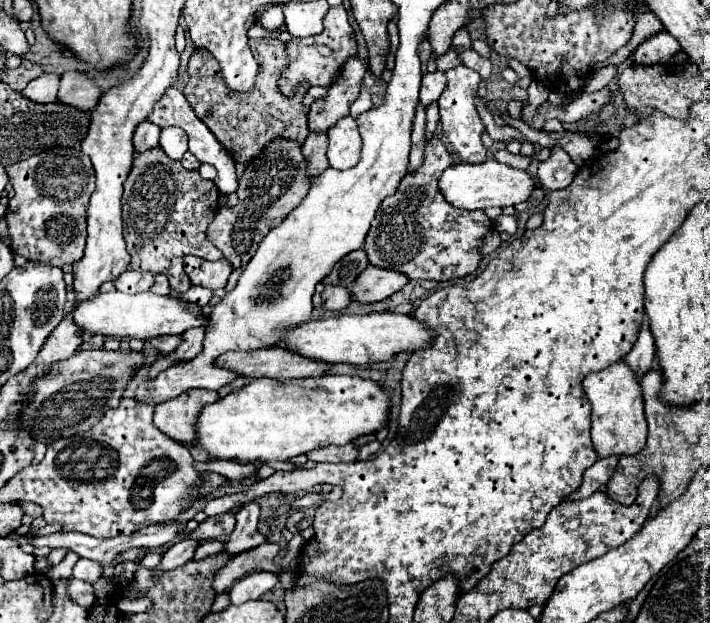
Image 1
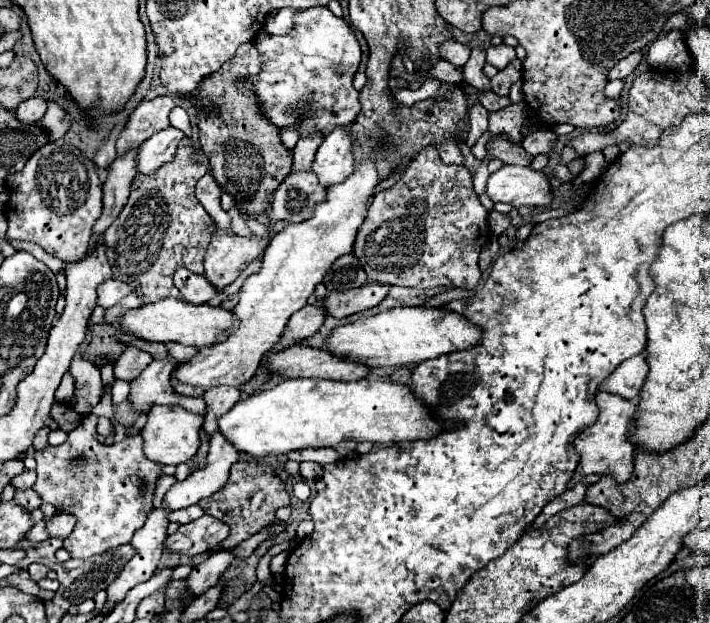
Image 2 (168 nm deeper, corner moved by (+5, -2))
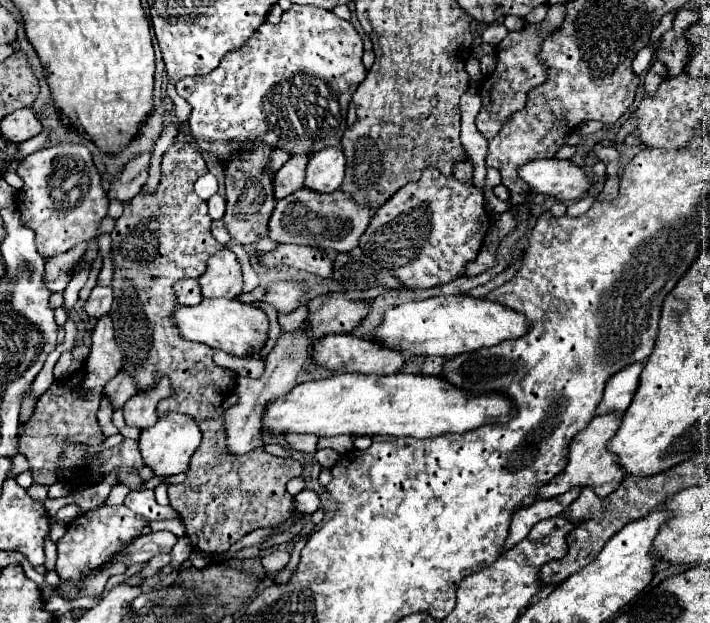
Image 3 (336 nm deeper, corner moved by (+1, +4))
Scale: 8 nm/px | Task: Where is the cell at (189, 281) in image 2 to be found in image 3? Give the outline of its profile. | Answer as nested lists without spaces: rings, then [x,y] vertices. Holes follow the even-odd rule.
[[[198,279],[176,281],[174,291],[176,291],[176,297],[178,297],[178,305],[198,305],[204,299]]]

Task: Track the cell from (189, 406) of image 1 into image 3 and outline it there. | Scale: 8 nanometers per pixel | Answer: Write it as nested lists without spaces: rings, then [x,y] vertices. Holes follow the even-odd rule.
[[[166,413],[156,421],[156,425],[142,429],[138,443],[140,443],[144,463],[152,467],[156,475],[178,475],[188,469],[190,457],[200,445],[200,441],[202,441],[202,433],[192,417],[182,413]]]

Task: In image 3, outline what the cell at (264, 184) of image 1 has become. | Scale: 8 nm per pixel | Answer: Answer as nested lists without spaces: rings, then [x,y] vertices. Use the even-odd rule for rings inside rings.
[[[220,249],[208,259],[208,267],[200,277],[204,297],[234,299],[242,293],[242,267],[230,249]]]

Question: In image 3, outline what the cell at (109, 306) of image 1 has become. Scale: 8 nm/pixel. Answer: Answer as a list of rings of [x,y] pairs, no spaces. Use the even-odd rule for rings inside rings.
[[[204,299],[200,305],[194,305],[194,307],[178,305],[172,313],[172,321],[184,339],[198,341],[238,357],[244,357],[246,349],[250,347],[262,347],[264,341],[268,339],[266,313],[258,307],[240,303],[236,299]]]

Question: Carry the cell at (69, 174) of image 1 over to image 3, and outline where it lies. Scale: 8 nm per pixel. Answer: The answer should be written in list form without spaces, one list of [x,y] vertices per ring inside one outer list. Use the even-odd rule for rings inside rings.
[[[58,143],[40,149],[28,155],[18,165],[16,173],[24,181],[24,187],[16,197],[16,207],[22,215],[22,225],[36,233],[38,253],[44,259],[96,237],[96,227],[108,213],[108,195],[86,145]]]

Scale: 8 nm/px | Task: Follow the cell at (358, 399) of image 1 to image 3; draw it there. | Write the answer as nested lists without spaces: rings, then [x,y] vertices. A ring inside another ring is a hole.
[[[340,373],[326,379],[304,381],[286,395],[270,401],[262,415],[262,427],[272,435],[312,433],[326,435],[368,435],[368,437],[438,437],[444,433],[466,433],[482,427],[490,417],[506,417],[512,403],[498,393],[470,395],[444,383],[436,375],[362,375]]]

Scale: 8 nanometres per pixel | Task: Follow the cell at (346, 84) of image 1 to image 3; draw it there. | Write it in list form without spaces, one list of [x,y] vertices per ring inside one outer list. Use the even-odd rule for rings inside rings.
[[[294,155],[276,173],[276,177],[274,177],[274,197],[276,199],[282,199],[284,195],[290,195],[290,191],[296,191],[300,185],[304,185],[308,161],[310,161],[310,157],[306,157],[306,155]]]

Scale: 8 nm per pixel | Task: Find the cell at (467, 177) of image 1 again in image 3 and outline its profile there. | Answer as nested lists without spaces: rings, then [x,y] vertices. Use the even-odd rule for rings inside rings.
[[[560,159],[528,161],[518,169],[518,175],[532,193],[542,193],[558,201],[574,201],[590,187],[586,173],[578,165]]]

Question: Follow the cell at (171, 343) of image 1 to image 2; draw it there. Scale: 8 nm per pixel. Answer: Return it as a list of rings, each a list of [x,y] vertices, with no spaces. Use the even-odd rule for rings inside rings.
[[[128,345],[126,351],[118,357],[116,365],[114,365],[114,377],[122,379],[122,381],[134,381],[144,369],[146,365],[152,361],[152,357],[144,351],[140,351],[138,347]]]

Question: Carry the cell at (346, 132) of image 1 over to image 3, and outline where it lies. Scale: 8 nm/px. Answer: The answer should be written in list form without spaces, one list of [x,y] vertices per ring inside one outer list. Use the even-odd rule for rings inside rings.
[[[324,147],[310,157],[306,167],[306,187],[314,191],[336,191],[344,181],[346,157],[342,147]]]

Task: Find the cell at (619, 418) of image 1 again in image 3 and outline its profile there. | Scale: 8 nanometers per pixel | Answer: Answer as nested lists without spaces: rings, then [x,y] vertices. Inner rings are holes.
[[[608,411],[604,415],[594,417],[592,423],[584,431],[578,431],[570,443],[570,461],[568,461],[566,469],[562,471],[562,475],[556,475],[556,479],[548,481],[540,489],[540,499],[562,495],[564,491],[568,491],[576,485],[580,485],[580,487],[590,485],[590,487],[594,487],[596,495],[600,495],[600,497],[610,495],[620,485],[620,481],[626,477],[626,471],[622,469],[618,457],[606,449],[608,441],[616,435],[620,423],[622,423],[622,413],[620,411]]]

